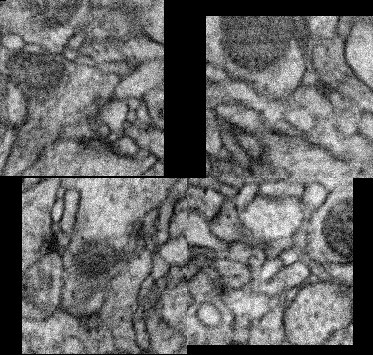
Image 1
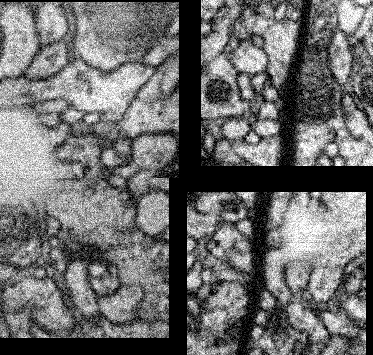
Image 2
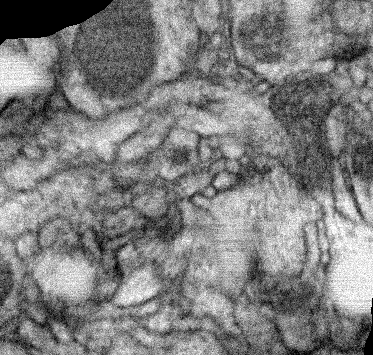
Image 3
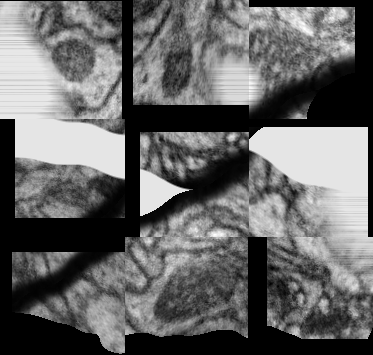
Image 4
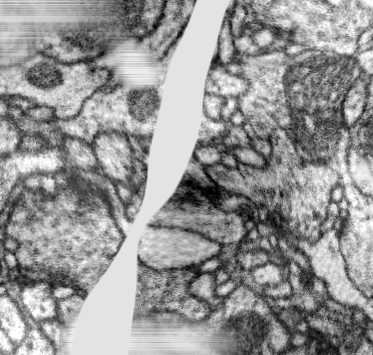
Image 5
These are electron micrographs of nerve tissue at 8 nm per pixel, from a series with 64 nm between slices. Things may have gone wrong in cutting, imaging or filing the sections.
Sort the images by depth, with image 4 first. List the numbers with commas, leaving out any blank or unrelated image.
4, 5, 2, 3, 1

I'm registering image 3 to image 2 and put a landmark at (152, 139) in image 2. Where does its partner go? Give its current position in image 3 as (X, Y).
(142, 188)

